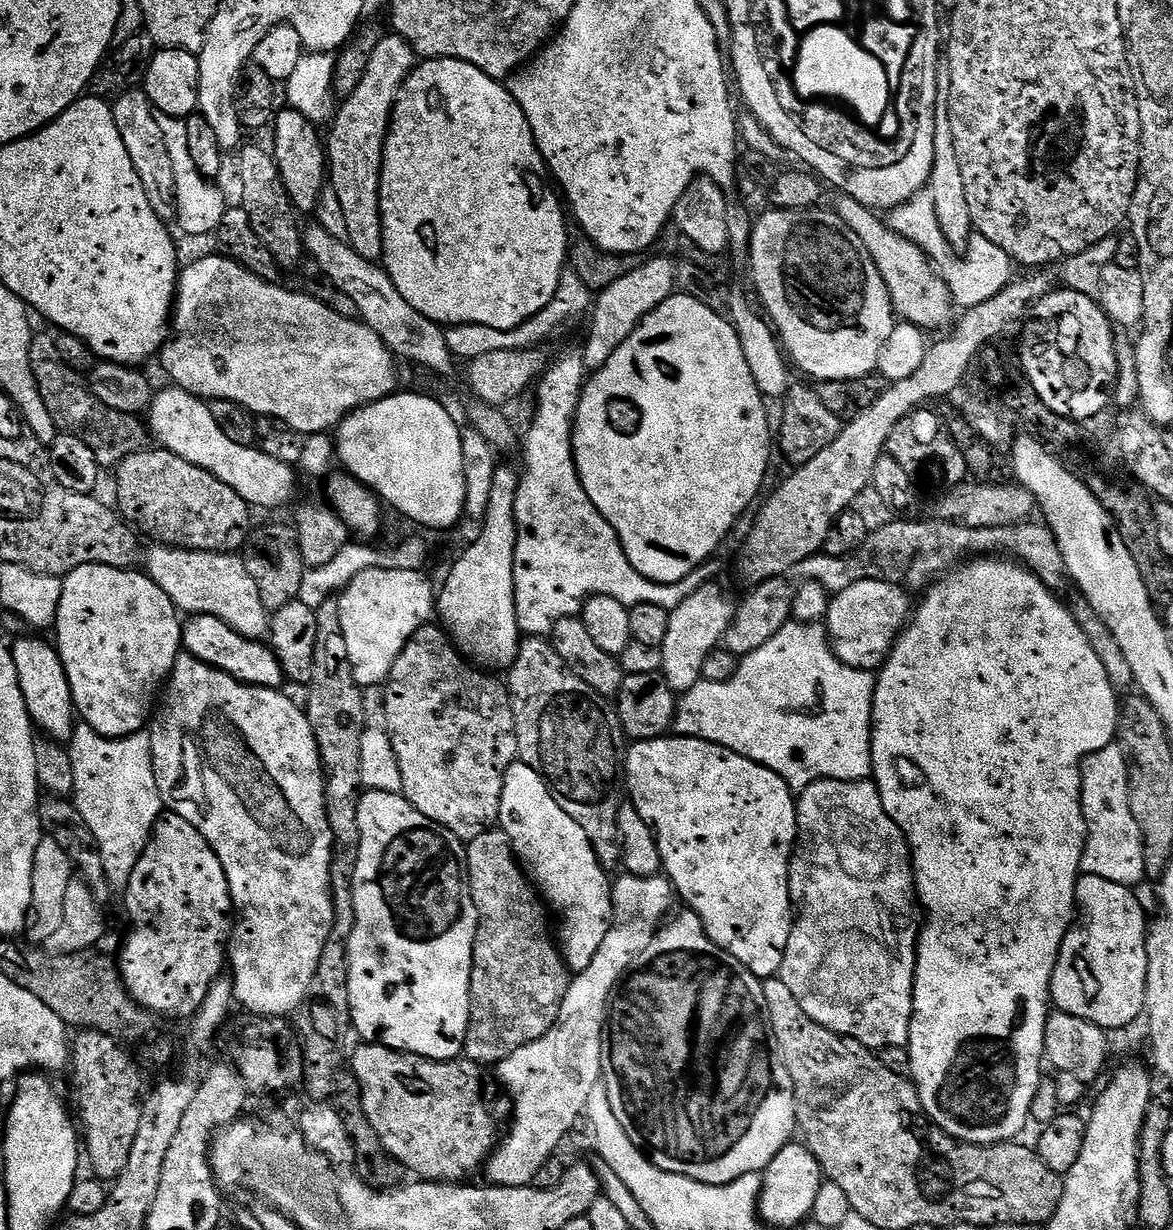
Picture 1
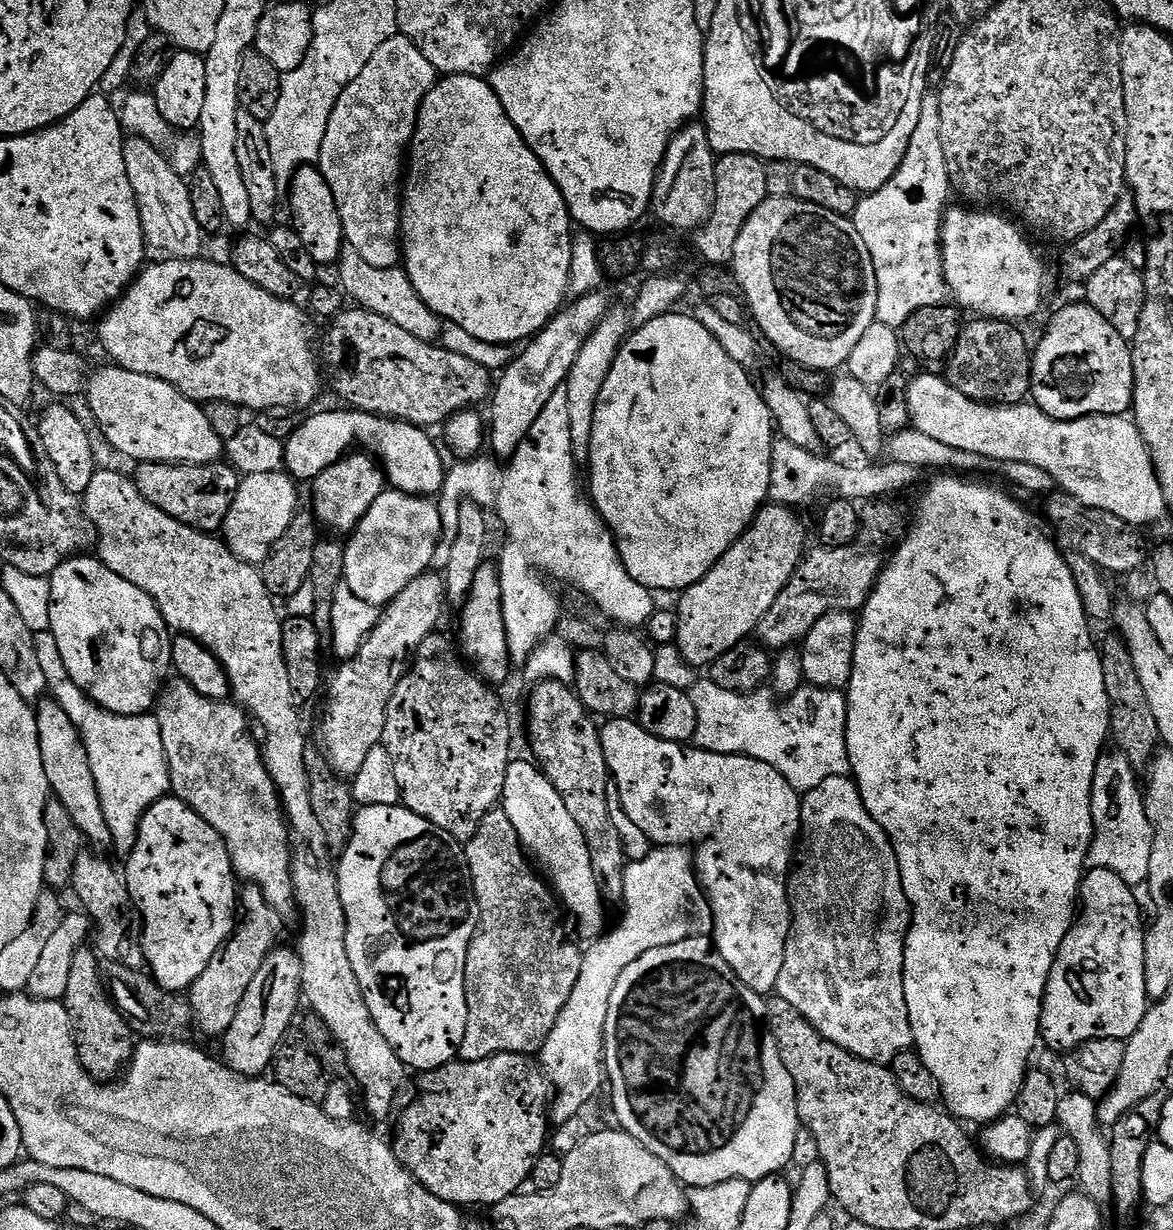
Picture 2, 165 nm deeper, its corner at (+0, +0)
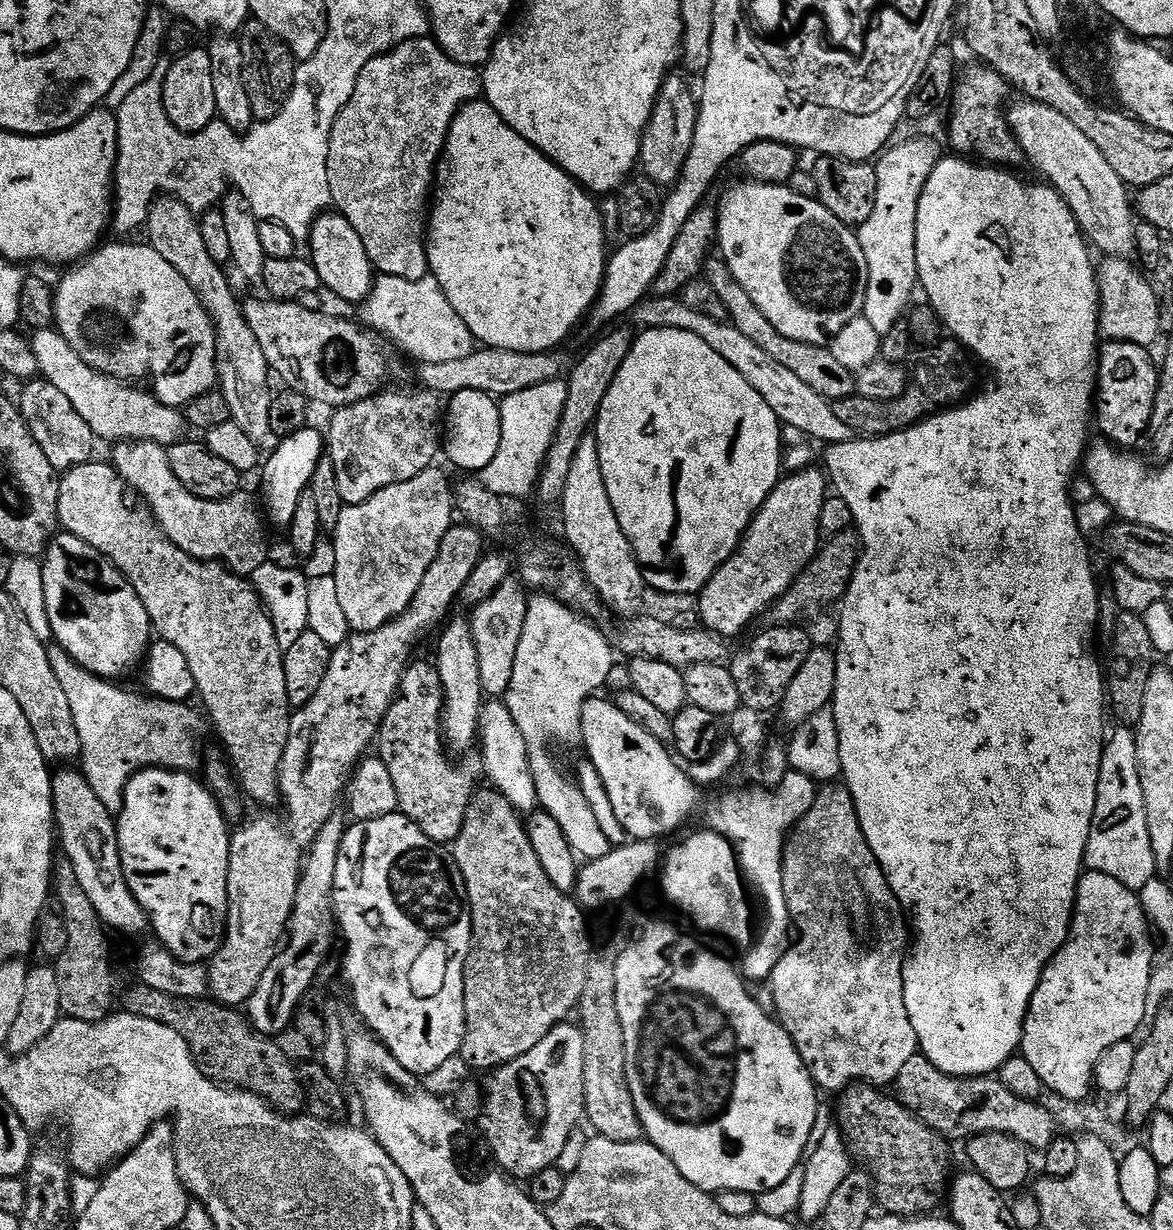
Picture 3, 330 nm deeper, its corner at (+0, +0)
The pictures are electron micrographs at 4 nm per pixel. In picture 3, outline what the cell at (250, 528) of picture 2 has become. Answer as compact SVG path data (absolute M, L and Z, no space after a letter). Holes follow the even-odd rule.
M126 440L115 445L116 448L112 452L112 457L110 457L110 463L113 468L115 468L117 474L124 480L125 485L129 489L132 488L141 496L143 503L146 505L148 512L151 513L152 519L156 521L158 527L164 532L165 536L170 538L170 542L174 542L182 550L186 550L186 554L190 554L194 558L199 560L211 560L213 562L219 562L226 568L232 569L233 572L238 576L245 578L251 577L252 572L258 570L260 566L269 559L270 554L268 554L268 540L264 537L264 524L266 525L265 517L256 509L256 504L251 500L250 497L244 493L244 490L237 491L235 496L228 496L225 500L203 500L198 498L194 494L190 494L190 490L186 490L186 486L182 486L182 482L178 482L178 478L174 478L174 470L170 470L170 458L168 457L168 448L162 444L155 444L149 440Z

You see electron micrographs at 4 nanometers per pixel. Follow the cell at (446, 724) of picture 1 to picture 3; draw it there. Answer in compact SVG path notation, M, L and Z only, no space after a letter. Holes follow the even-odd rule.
M417 659L408 665L400 683L400 693L390 706L386 718L380 727L378 737L378 759L386 762L386 770L390 770L390 778L394 782L394 790L398 790L399 811L410 817L436 844L451 845L462 830L462 822L466 818L466 810L477 791L478 783L464 768L448 761L449 753L444 743L442 717L444 715L444 687L435 663Z

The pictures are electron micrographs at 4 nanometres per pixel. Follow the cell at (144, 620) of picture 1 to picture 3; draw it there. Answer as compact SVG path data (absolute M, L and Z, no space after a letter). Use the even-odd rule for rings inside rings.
M61 531L53 536L52 543L48 545L47 552L42 557L44 565L44 573L42 574L42 586L46 586L46 614L50 614L50 626L52 627L52 635L55 643L66 650L66 654L70 654L74 658L74 662L78 662L88 672L93 672L96 676L101 676L103 680L113 682L119 681L119 676L124 676L127 672L132 672L141 667L146 659L146 653L154 640L154 629L150 622L150 614L146 614L146 606L142 606L142 598L138 598L138 594L130 586L130 582L115 568L109 560L105 558L98 550L94 550L94 546L90 546L86 542L82 542L82 538L78 538L74 534Z

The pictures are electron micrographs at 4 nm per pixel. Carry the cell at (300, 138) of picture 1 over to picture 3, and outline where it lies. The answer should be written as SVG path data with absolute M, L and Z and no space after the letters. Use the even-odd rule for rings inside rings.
M335 210L320 213L314 222L312 233L306 241L312 247L310 259L318 270L318 278L325 289L329 288L340 300L359 306L370 294L374 269L366 254L366 246L362 246L362 238L358 238L358 230L350 226L346 217Z

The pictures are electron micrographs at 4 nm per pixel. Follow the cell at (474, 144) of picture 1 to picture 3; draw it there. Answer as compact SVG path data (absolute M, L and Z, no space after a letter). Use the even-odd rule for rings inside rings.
M481 98L472 100L460 108L460 113L448 131L444 143L444 155L436 165L434 177L434 199L430 204L430 215L426 225L426 243L428 246L428 270L442 286L446 298L450 298L450 306L466 322L472 332L473 341L485 348L498 350L518 350L519 352L550 352L561 347L560 343L580 324L580 319L591 313L596 299L600 296L600 288L604 285L604 267L608 265L610 247L609 233L604 230L604 218L601 205L596 204L597 197L584 188L570 174L566 174L555 162L539 152L522 134L518 134Z

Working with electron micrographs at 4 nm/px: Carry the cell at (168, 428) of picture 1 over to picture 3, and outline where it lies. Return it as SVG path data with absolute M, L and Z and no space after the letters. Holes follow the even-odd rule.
M55 327L35 329L30 341L34 358L38 358L40 376L66 394L74 410L78 410L86 426L90 426L96 435L97 441L149 440L171 446L183 437L180 435L186 432L186 421L177 409L163 404L151 391L143 392L140 389L143 387L115 380L112 376L86 366L86 362L74 354L74 346L70 346L70 342L66 342L66 338L62 338Z

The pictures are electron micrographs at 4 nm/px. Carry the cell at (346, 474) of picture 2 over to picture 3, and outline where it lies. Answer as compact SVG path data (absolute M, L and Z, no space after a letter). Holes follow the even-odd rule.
M381 390L362 402L354 402L331 413L332 425L326 431L326 452L338 478L338 491L345 505L361 504L370 499L378 490L386 490L395 484L414 479L427 468L437 463L437 454L442 448L442 400L437 393L427 390L420 392L388 392Z

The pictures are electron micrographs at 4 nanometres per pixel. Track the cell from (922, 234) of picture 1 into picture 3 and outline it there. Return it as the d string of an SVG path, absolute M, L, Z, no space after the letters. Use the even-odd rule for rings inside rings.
M910 140L891 148L877 159L878 193L874 211L857 231L868 272L867 302L862 314L880 335L886 334L905 315L912 292L917 291L917 204L934 166L942 158L942 151L932 140Z

